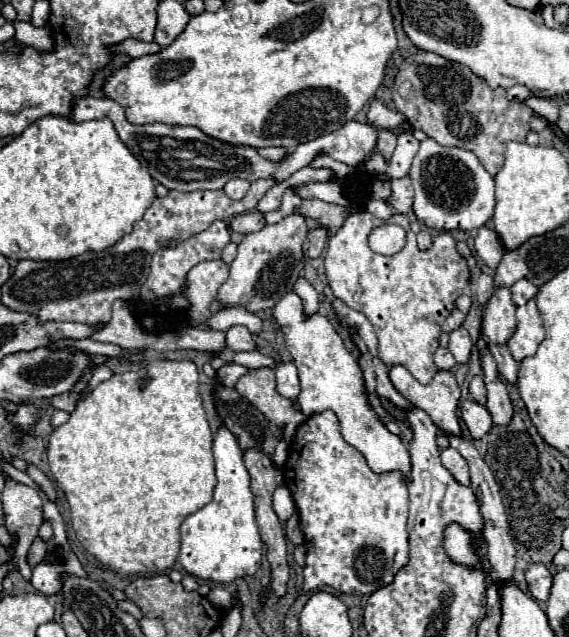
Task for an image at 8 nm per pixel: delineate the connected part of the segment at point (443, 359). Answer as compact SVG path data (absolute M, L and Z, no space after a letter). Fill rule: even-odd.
M439 347L435 351L435 367L437 369L451 369L455 365L455 357L449 353L449 349Z

